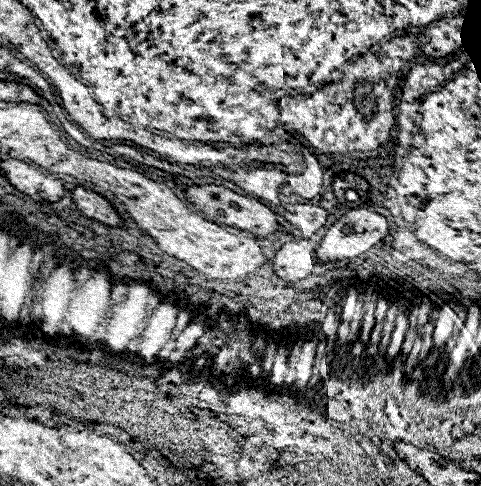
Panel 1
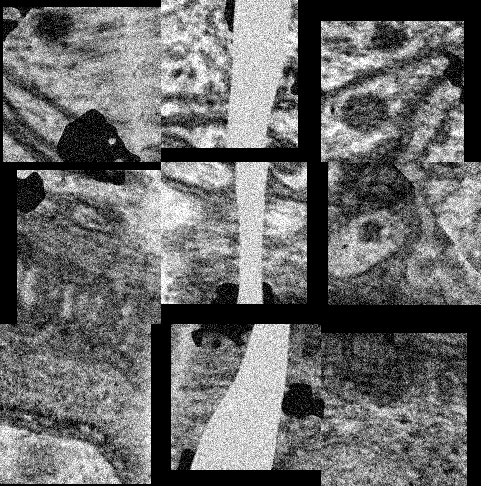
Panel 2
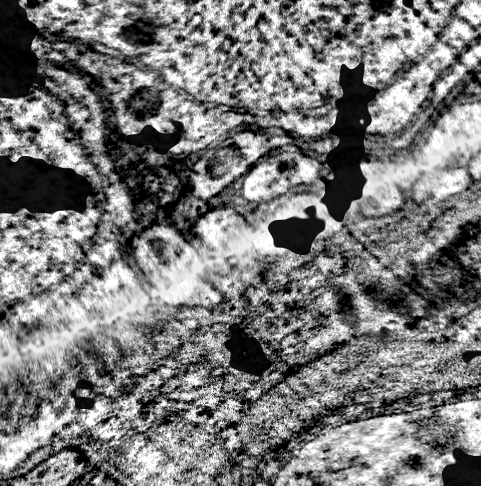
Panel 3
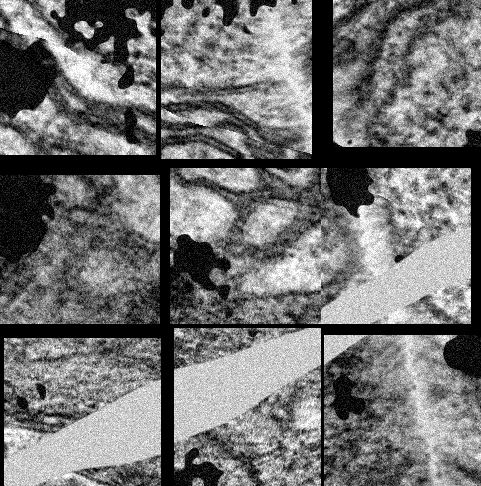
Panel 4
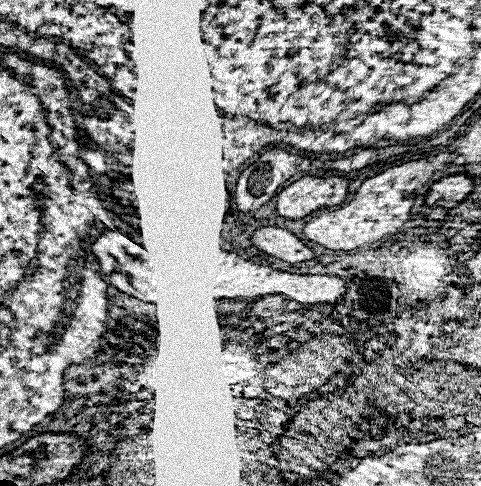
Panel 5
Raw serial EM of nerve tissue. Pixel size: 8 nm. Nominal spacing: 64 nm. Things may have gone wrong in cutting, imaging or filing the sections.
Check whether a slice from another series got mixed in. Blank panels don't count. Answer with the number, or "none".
none

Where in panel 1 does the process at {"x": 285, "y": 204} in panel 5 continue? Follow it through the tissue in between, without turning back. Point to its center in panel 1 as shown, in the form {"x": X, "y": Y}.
{"x": 225, "y": 206}

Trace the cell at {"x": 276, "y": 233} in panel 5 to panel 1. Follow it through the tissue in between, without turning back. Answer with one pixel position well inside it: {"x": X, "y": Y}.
{"x": 297, "y": 260}

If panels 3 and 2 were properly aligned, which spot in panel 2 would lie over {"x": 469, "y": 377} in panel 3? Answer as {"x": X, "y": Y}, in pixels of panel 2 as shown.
{"x": 0, "y": 396}

